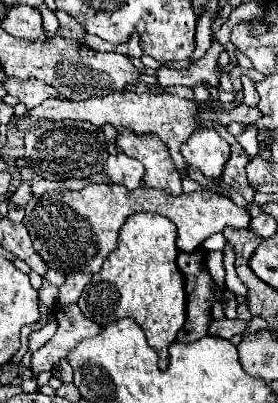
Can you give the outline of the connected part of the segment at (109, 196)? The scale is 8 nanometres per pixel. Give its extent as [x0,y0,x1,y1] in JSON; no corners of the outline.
[23,184,249,276]

